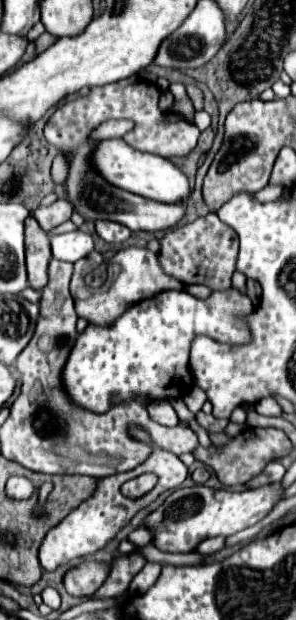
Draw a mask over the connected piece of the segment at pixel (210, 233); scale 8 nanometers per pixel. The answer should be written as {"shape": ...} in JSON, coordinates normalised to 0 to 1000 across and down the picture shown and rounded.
{"shape":[[[730,345],[669,352],[615,368],[581,371],[541,387],[541,426],[615,458],[696,458],[716,468],[777,468],[784,439],[804,410],[804,377],[764,365]]]}

